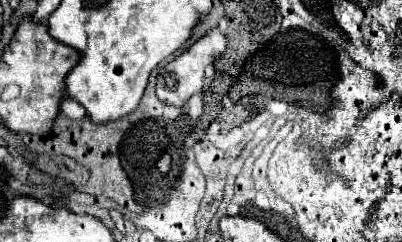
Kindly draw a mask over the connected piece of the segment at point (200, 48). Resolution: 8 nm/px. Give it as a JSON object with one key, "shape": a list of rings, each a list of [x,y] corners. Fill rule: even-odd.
{"shape":[[[215,27],[209,29],[201,39],[197,39],[187,51],[183,51],[183,55],[179,55],[177,59],[173,59],[171,63],[167,63],[163,67],[157,78],[156,94],[161,101],[171,103],[181,107],[193,93],[199,93],[203,87],[203,77],[205,77],[205,67],[209,63],[213,63],[221,53],[225,51],[225,35]]]}

